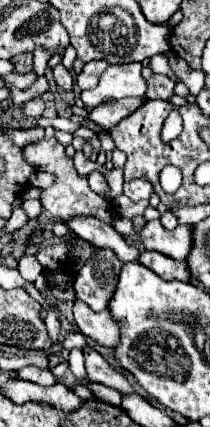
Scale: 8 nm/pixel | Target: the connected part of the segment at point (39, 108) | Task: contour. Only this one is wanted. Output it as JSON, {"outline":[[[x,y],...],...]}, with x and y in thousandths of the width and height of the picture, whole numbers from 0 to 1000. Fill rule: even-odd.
{"outline":[[[171,227],[114,246],[114,274],[190,274],[210,265],[210,237],[200,227]]]}

